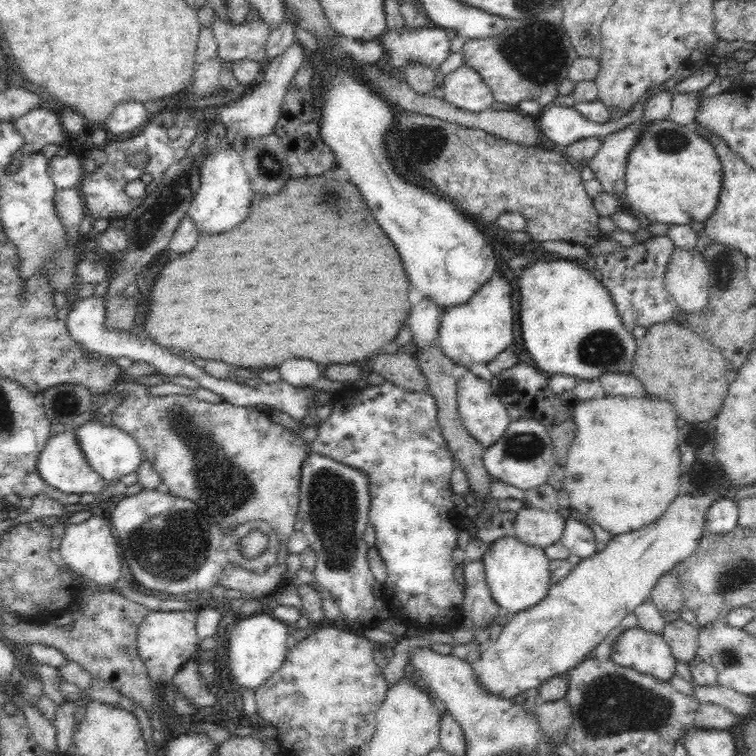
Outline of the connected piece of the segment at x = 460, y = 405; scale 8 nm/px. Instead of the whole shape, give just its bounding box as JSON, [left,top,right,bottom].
[457,370,511,449]

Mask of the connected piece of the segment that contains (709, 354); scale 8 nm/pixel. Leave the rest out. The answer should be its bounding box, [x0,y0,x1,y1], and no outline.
[631,321,728,422]

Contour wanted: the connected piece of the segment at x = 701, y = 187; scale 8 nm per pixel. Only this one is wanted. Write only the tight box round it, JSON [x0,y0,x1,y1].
[623,121,722,224]

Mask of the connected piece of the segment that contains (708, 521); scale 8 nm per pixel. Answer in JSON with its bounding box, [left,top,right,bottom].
[705,500,738,536]

